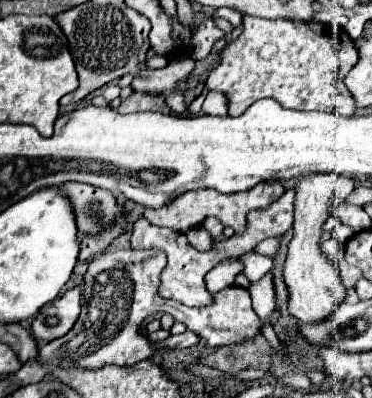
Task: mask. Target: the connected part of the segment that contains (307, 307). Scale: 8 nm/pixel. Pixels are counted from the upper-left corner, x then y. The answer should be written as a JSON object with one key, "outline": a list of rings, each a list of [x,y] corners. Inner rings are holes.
{"outline":[[[325,173],[325,175],[305,175],[295,187],[295,223],[293,239],[289,241],[289,253],[283,265],[283,279],[289,291],[287,311],[303,323],[315,323],[329,319],[335,307],[345,297],[345,287],[337,273],[337,267],[321,251],[323,225],[331,217],[331,209],[346,202],[353,193],[353,179],[347,175]]]}

